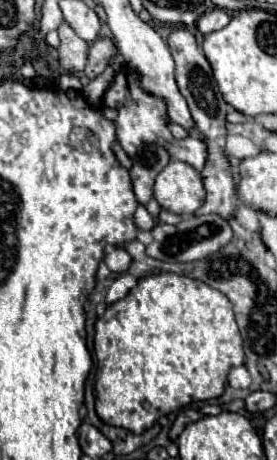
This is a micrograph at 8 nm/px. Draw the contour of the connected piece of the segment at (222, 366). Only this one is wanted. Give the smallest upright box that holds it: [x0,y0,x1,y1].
[94,273,244,435]

